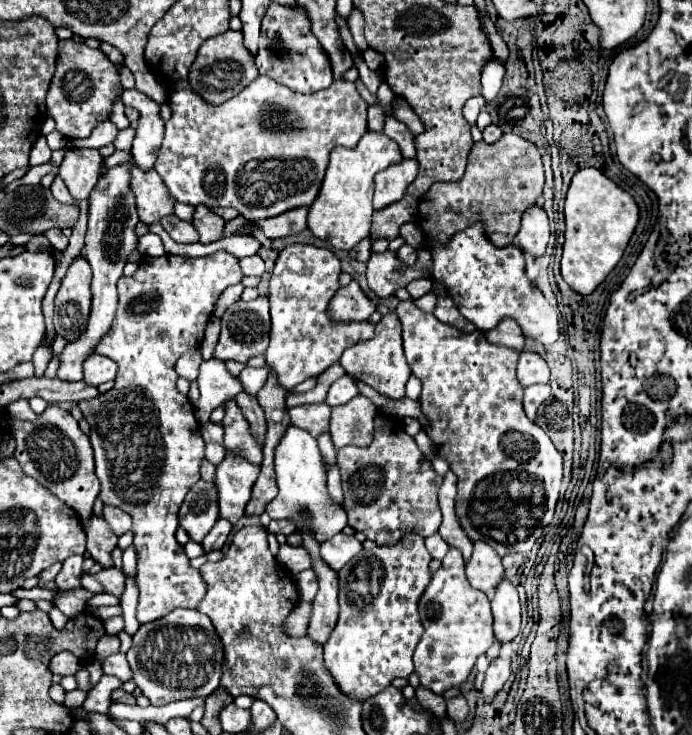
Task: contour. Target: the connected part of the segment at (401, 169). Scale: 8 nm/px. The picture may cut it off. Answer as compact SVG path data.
M401 160L393 168L385 168L375 176L375 196L373 208L381 210L389 204L399 202L405 196L407 186L417 176L417 162L415 160Z

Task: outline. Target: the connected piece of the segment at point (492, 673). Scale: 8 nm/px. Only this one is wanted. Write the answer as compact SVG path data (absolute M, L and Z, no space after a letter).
M495 658L495 660L491 662L491 666L489 666L487 672L485 672L485 682L483 682L483 690L481 690L485 702L491 704L491 702L495 700L497 692L503 688L503 684L505 684L507 678L509 678L509 674L511 674L509 660Z

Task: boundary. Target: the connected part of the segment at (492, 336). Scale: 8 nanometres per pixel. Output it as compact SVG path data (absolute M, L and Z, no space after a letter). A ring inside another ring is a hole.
M503 318L495 330L489 330L487 334L487 340L491 340L493 344L499 344L499 346L511 346L511 348L519 348L523 350L523 332L519 328L519 324L511 318Z

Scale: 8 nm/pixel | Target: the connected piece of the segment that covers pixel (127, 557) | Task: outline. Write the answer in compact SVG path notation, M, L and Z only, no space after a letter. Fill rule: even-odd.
M129 546L125 552L123 552L123 572L127 576L135 576L135 546Z

